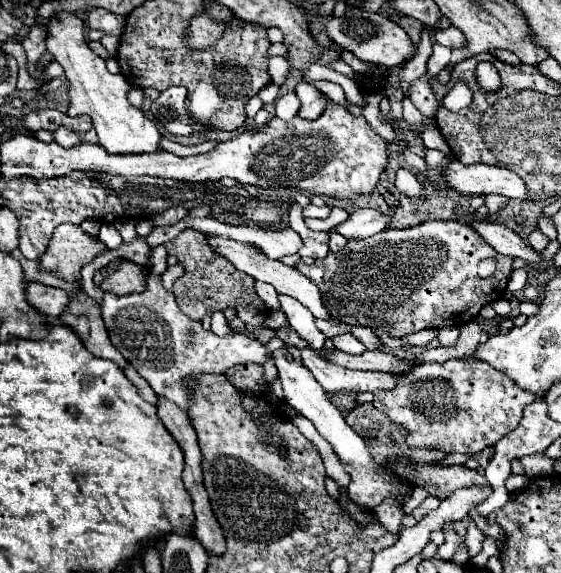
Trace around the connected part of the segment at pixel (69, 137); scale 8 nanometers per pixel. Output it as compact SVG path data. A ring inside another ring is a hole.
M60 127L58 131L54 131L54 139L56 139L56 143L62 145L62 147L74 147L74 145L80 143L78 133L74 133L74 131L66 131L66 129L62 129L62 127Z

